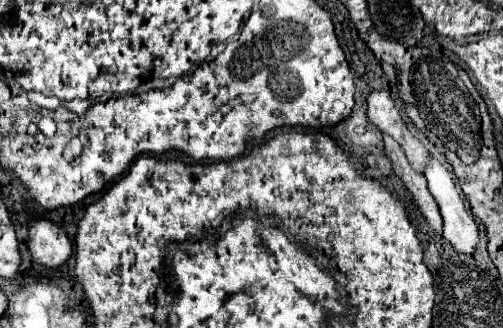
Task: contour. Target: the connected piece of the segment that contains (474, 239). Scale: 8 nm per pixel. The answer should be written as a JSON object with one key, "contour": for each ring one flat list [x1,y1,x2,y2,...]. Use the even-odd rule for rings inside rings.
{"contour":[[430,158,426,168,428,190,440,206,440,214,444,218,444,238,458,254,472,256,478,246,478,226,470,212,464,206,464,200,456,192,450,172,438,160]]}

